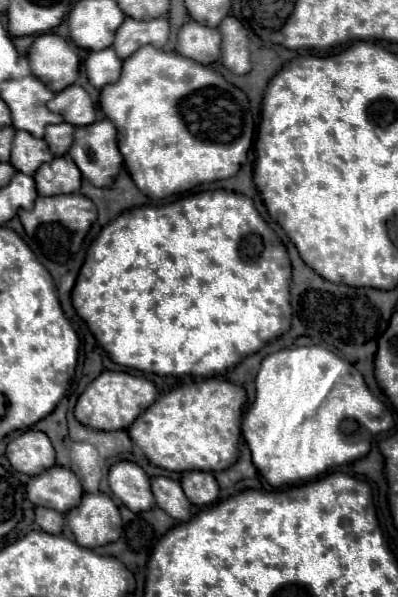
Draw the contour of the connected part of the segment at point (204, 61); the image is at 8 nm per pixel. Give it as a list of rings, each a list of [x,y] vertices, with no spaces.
[[[197,21],[185,23],[177,33],[177,53],[201,65],[211,65],[219,59],[219,31]]]

